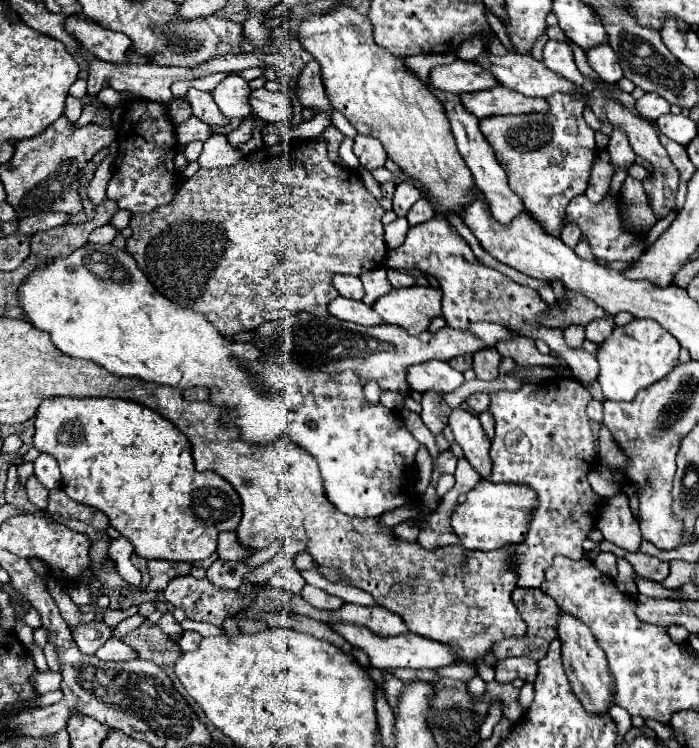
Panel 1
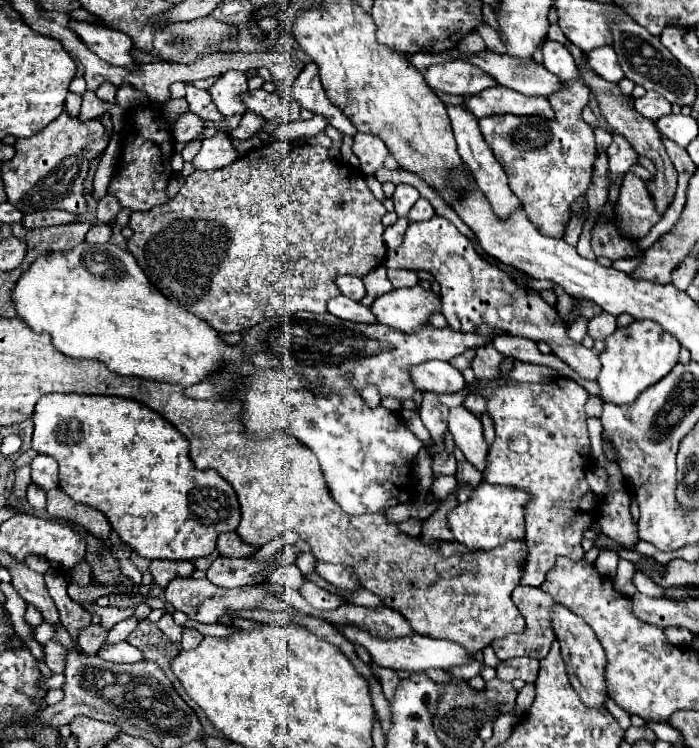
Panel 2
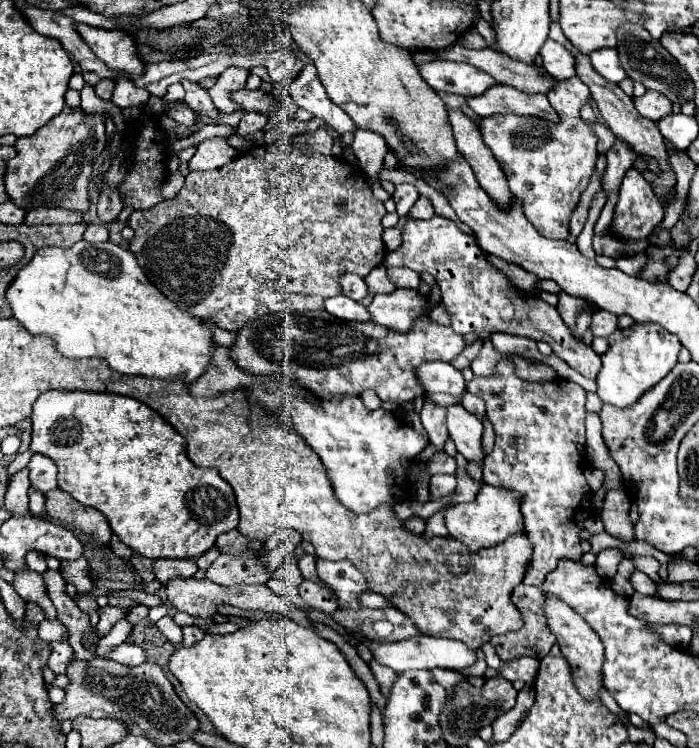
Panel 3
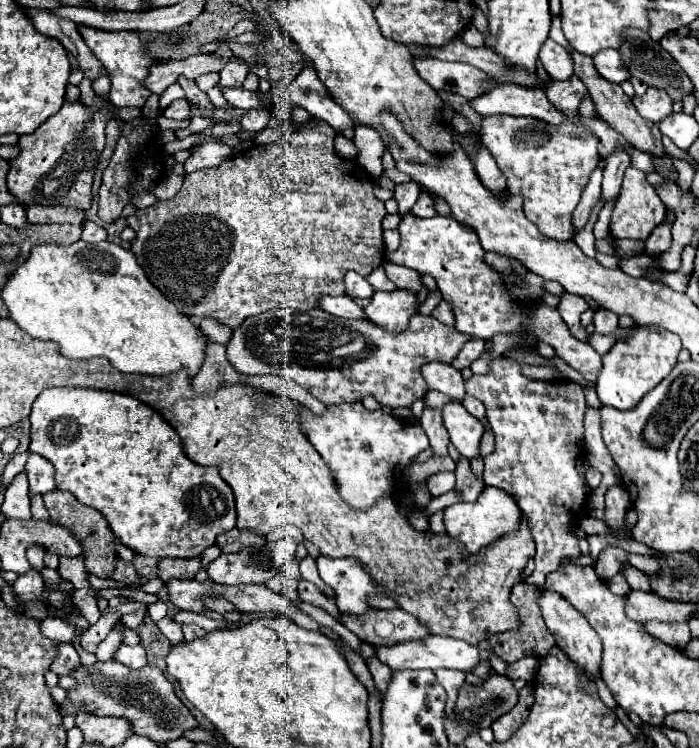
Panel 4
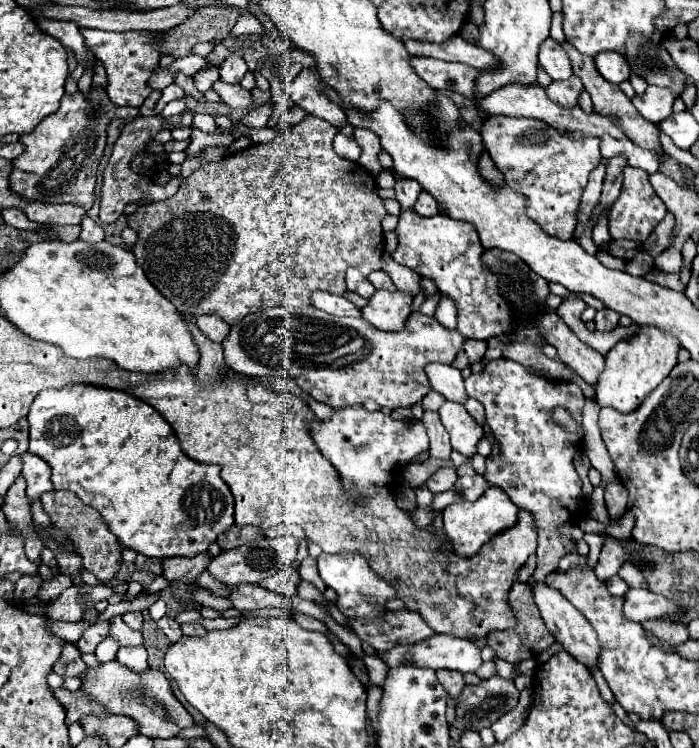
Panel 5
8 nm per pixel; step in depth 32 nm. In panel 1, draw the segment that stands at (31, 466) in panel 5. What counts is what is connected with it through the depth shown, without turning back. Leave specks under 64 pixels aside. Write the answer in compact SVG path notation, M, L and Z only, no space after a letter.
M40 454L40 456L34 460L34 476L36 476L48 490L60 486L60 468L58 468L56 458L52 458L50 454Z

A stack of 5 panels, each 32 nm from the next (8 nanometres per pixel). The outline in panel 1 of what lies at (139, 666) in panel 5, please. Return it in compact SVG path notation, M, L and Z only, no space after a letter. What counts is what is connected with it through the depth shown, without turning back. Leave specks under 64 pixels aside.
M110 638L102 648L98 648L98 650L94 652L94 656L98 656L100 660L114 660L114 662L138 658L138 654L136 654L130 646L126 646L126 644L120 642L120 640L114 640L114 638Z

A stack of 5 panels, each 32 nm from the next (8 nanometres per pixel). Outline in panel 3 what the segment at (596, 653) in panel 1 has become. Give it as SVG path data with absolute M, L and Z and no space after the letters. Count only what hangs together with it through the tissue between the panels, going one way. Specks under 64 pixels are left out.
M550 596L546 600L546 618L548 618L548 626L554 632L560 650L564 654L564 658L568 660L568 666L572 670L572 678L574 678L574 686L580 692L582 698L586 698L588 702L600 700L598 690L602 688L602 664L604 664L604 648L600 638L594 634L594 630L584 622L584 618L580 618L580 614L576 614L568 604L560 602L558 598Z

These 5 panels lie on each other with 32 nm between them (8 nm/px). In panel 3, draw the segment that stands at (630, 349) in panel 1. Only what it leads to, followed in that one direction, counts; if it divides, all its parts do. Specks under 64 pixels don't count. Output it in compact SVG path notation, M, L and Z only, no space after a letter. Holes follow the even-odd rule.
M634 323L629 328L618 328L608 337L608 341L608 350L600 356L602 370L596 378L598 396L602 402L614 404L620 408L632 406L646 390L658 384L676 366L682 348L677 336L670 334L655 323ZM612 354L616 354L616 358L612 358Z

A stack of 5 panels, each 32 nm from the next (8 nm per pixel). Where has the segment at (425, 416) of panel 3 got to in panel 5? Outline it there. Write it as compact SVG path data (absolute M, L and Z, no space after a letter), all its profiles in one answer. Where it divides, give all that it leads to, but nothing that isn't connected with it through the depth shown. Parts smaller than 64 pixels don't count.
M424 412L422 422L428 430L428 438L430 438L430 456L432 458L450 458L450 436L446 432L446 428L440 422L438 412Z

